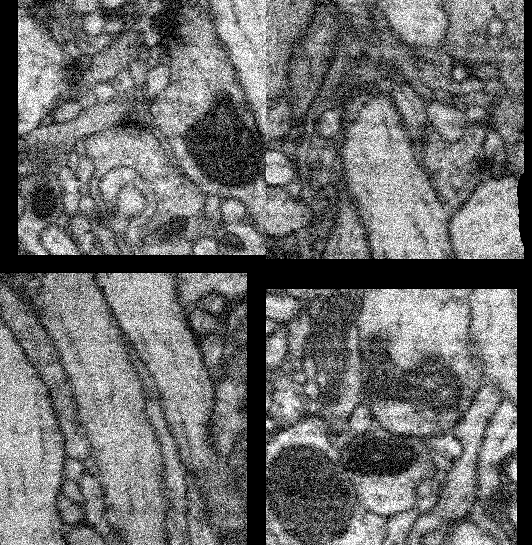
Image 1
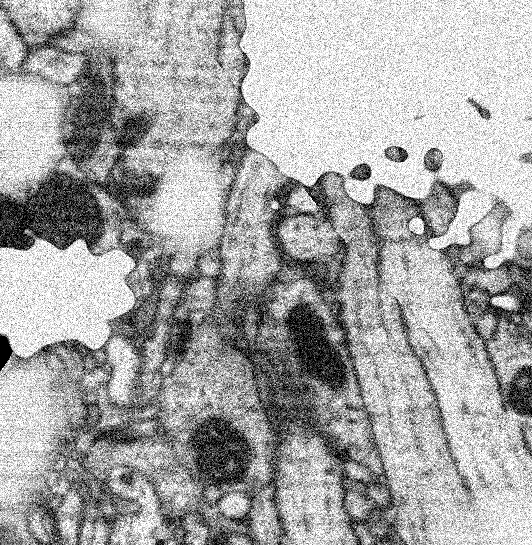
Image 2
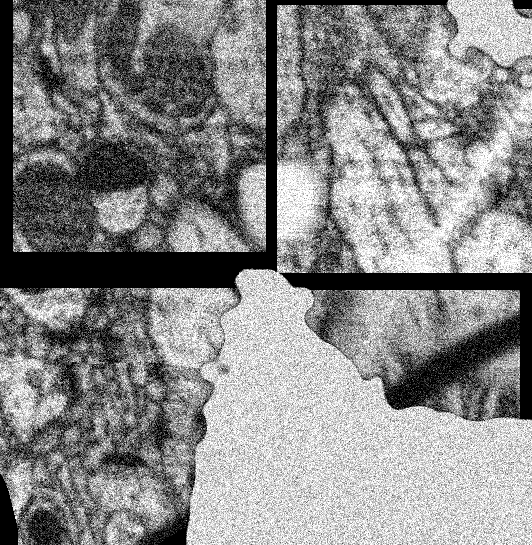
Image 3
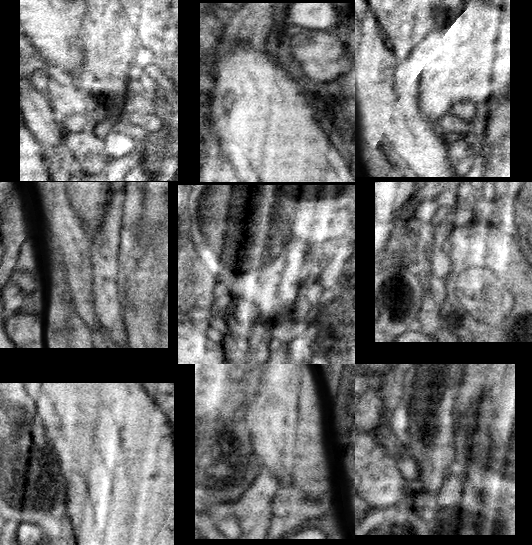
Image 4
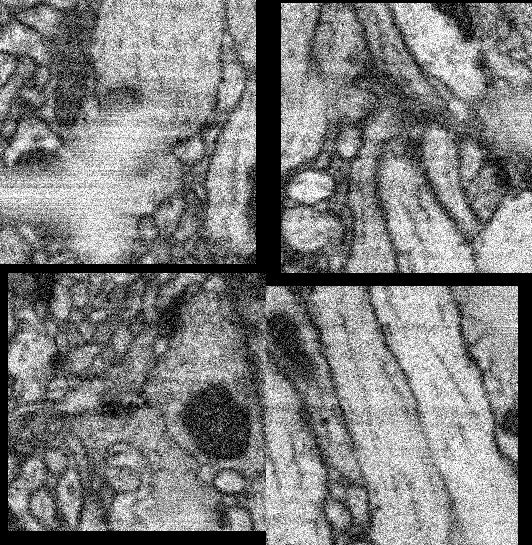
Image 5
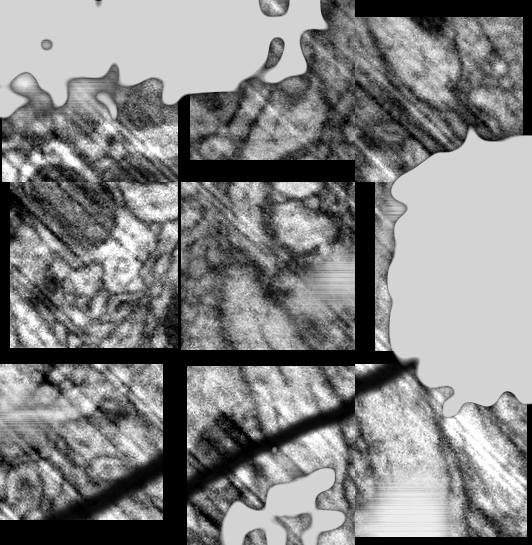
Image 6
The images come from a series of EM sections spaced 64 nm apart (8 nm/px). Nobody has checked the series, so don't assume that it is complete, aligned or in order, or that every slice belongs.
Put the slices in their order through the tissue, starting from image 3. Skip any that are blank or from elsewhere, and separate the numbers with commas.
3, 4, 1, 6, 5, 2

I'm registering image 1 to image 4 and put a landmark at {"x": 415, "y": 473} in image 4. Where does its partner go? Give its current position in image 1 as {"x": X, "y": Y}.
{"x": 323, "y": 397}

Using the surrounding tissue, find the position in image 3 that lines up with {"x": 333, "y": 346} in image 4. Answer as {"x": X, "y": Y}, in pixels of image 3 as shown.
{"x": 174, "y": 372}

